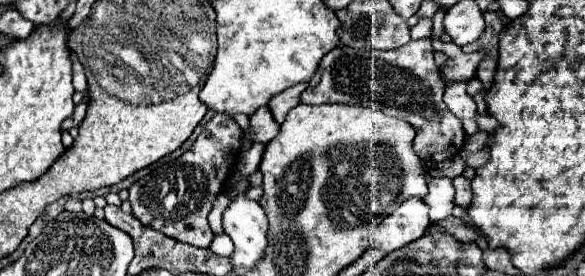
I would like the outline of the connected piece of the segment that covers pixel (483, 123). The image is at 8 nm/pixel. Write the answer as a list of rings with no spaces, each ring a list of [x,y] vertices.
[[[477,116],[475,122],[477,122],[479,130],[483,130],[483,132],[487,132],[487,134],[493,134],[495,128],[497,128],[497,120],[495,120],[493,116]]]

